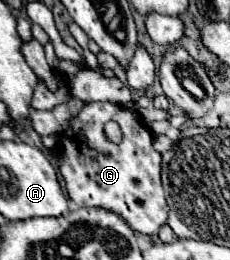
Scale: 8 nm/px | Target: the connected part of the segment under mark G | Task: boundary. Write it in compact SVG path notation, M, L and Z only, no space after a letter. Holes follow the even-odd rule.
M84 103L84 107L70 117L68 127L60 135L56 155L58 155L58 169L66 181L66 193L70 201L74 201L78 207L104 207L104 209L116 211L128 221L128 225L134 231L144 235L158 235L160 227L166 223L166 217L168 217L168 205L160 183L162 155L154 149L154 137L148 125L140 123L140 117L132 109L116 103ZM110 119L120 123L120 129L122 129L120 145L114 145L104 137L102 127Z

